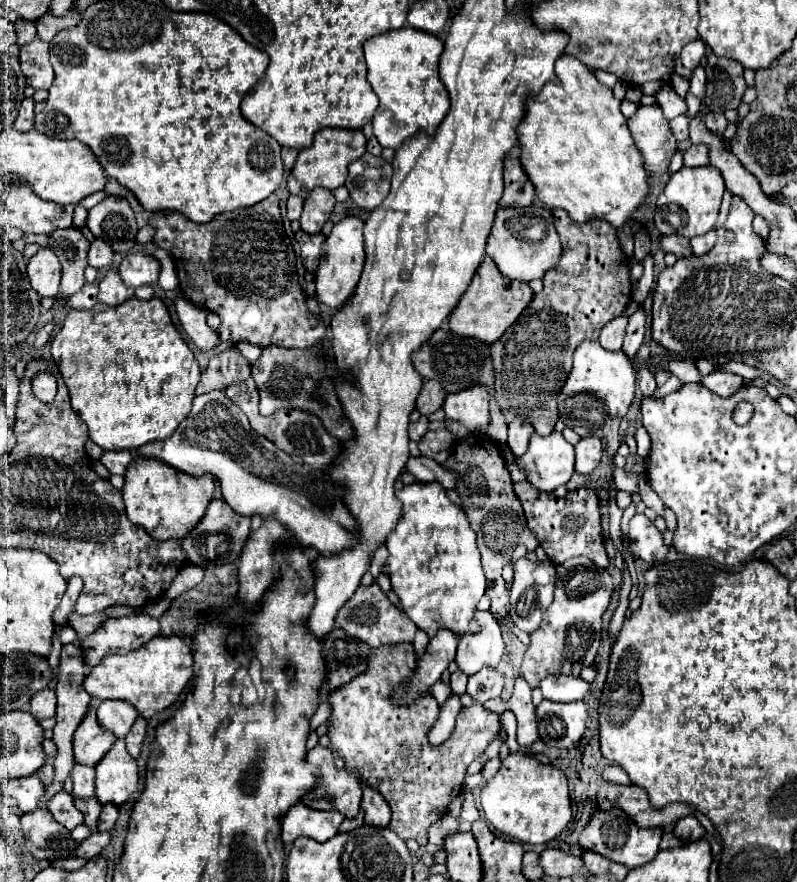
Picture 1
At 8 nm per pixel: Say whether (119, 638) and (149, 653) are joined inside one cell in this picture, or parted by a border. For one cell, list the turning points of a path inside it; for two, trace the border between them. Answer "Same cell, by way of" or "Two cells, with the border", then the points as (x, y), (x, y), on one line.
Two cells, with the border (88, 670), (95, 668), (109, 655), (119, 655), (137, 650), (140, 646), (150, 642), (152, 638), (161, 635)

